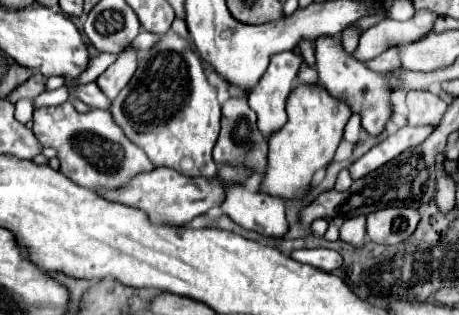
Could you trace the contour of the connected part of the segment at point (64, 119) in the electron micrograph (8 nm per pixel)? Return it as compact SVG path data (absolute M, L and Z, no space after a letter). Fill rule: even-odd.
M70 101L56 107L40 107L34 111L34 135L44 147L58 151L62 163L60 171L88 189L118 189L142 171L156 169L144 151L120 131L110 111L90 109L88 113L78 113Z

